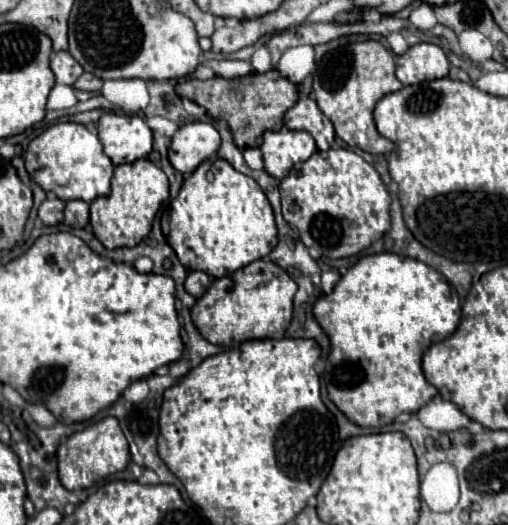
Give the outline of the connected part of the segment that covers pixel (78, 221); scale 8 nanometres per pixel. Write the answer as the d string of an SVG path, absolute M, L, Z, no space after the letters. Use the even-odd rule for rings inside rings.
M67 201L65 203L65 225L85 227L89 223L89 203L85 201Z

